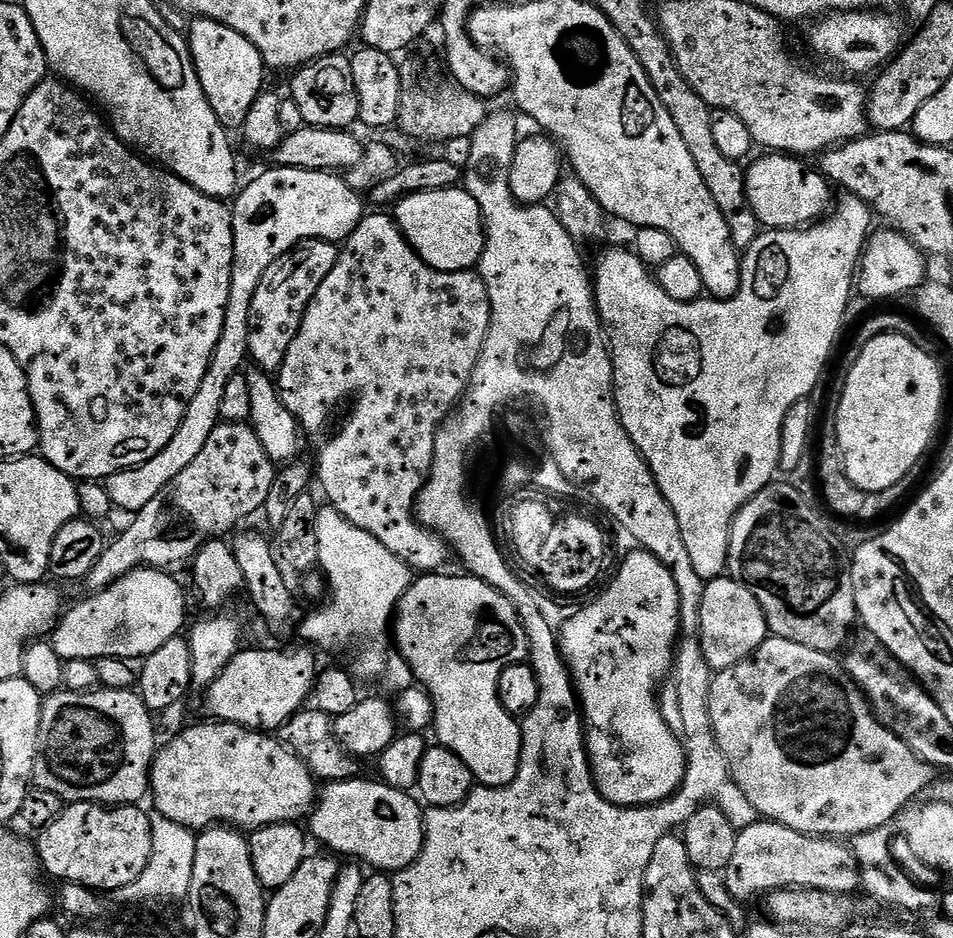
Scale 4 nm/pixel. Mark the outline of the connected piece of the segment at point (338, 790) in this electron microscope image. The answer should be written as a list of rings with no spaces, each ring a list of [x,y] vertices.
[[[360,779],[328,782],[319,789],[318,799],[310,813],[311,839],[315,843],[317,840],[318,843],[325,844],[329,848],[325,848],[329,853],[335,854],[337,857],[348,856],[344,858],[351,858],[377,873],[395,874],[401,872],[403,868],[409,868],[424,849],[425,809],[422,807],[421,801],[411,791],[391,788],[383,782],[375,784],[372,780]]]

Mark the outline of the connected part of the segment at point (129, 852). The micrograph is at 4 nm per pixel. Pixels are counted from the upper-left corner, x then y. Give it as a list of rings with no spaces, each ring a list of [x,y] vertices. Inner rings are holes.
[[[72,802],[50,826],[39,829],[38,859],[45,873],[66,884],[81,884],[101,894],[138,879],[151,856],[151,822],[140,806]]]

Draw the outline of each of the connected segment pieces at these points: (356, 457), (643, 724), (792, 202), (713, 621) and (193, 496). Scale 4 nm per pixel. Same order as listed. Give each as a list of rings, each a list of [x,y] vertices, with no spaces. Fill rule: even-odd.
[[[365,215],[360,225],[348,235],[340,248],[340,256],[336,259],[334,270],[326,274],[322,286],[318,286],[318,294],[310,298],[310,306],[302,318],[302,326],[290,342],[290,350],[286,350],[286,362],[282,362],[278,375],[275,377],[276,388],[282,398],[282,406],[290,410],[290,414],[296,416],[301,429],[305,433],[320,432],[328,424],[328,416],[332,416],[348,399],[353,396],[356,401],[352,404],[352,413],[348,421],[325,442],[320,448],[320,468],[318,464],[318,480],[324,483],[324,492],[328,495],[327,503],[340,511],[345,520],[349,520],[358,530],[366,530],[390,554],[402,558],[409,568],[417,573],[439,573],[444,568],[443,564],[450,560],[450,549],[447,540],[439,532],[424,527],[416,519],[415,507],[424,491],[424,482],[431,474],[431,464],[434,462],[435,436],[439,432],[440,425],[460,401],[463,401],[472,382],[472,375],[478,366],[478,358],[482,354],[482,346],[486,342],[486,334],[490,330],[490,318],[492,317],[492,303],[490,294],[486,290],[484,280],[475,271],[443,272],[434,270],[414,249],[408,245],[408,239],[400,233],[395,219],[388,216]]]
[[[641,548],[634,550],[634,552],[629,555],[627,553],[623,557],[618,574],[607,581],[607,584],[609,583],[608,589],[596,601],[593,599],[591,602],[585,603],[579,610],[573,611],[569,615],[572,617],[564,625],[559,625],[558,628],[560,652],[568,664],[568,671],[572,674],[572,683],[576,685],[576,694],[580,701],[581,713],[584,717],[588,760],[592,764],[592,775],[596,777],[596,789],[610,803],[621,804],[624,808],[639,808],[645,804],[657,804],[663,800],[669,800],[680,788],[680,783],[684,781],[684,771],[688,761],[684,756],[684,746],[681,737],[677,735],[674,728],[674,733],[672,733],[672,728],[664,721],[664,716],[660,713],[660,704],[656,701],[656,684],[662,683],[667,676],[669,679],[670,671],[674,664],[675,651],[679,643],[681,602],[677,583],[674,582],[669,568],[652,552],[647,552]]]
[[[787,154],[760,155],[764,156],[757,155],[747,165],[744,177],[750,210],[754,210],[756,220],[761,226],[768,230],[807,228],[817,223],[829,211],[834,195],[832,196],[833,189],[823,172],[815,167],[804,168],[803,159]]]
[[[717,578],[705,583],[700,611],[700,641],[713,673],[726,670],[751,656],[769,635],[762,606],[745,584],[735,578]]]
[[[221,422],[214,434],[210,434],[206,446],[202,446],[198,458],[194,458],[194,462],[190,462],[190,466],[186,466],[186,470],[182,470],[182,474],[178,474],[178,478],[174,478],[174,482],[170,482],[162,494],[157,494],[147,506],[142,506],[142,510],[131,517],[132,525],[113,544],[111,541],[105,547],[102,558],[94,570],[90,570],[87,587],[90,586],[92,590],[109,588],[118,578],[130,574],[135,568],[158,568],[169,574],[180,574],[196,559],[203,544],[235,533],[247,516],[259,513],[277,482],[277,465],[273,464],[266,450],[262,450],[262,442],[258,442],[258,434],[254,429],[247,423]]]

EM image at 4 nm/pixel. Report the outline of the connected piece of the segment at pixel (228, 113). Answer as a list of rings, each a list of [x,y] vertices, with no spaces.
[[[196,18],[191,24],[186,32],[188,49],[192,51],[196,73],[214,114],[226,126],[243,125],[250,106],[265,87],[266,65],[260,51],[245,36],[238,34],[238,30],[230,30],[230,26],[217,20]]]

